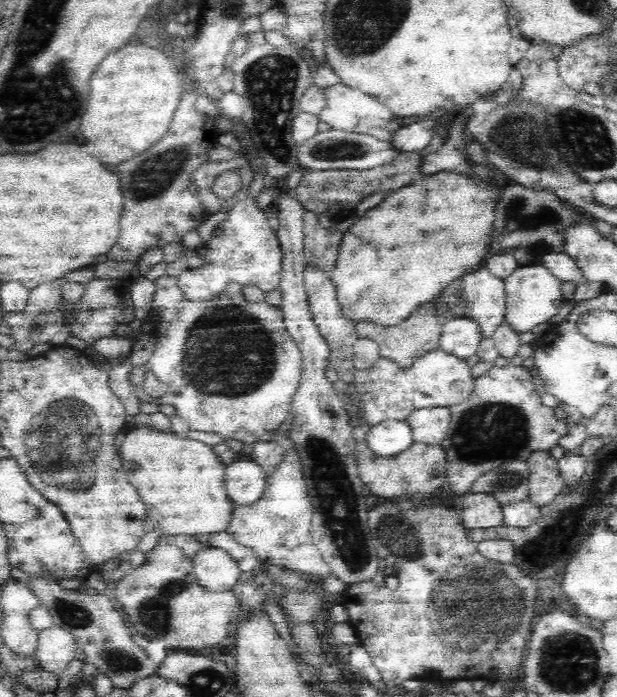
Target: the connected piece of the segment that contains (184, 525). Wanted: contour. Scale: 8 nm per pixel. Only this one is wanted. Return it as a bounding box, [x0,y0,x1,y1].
[119,426,235,538]

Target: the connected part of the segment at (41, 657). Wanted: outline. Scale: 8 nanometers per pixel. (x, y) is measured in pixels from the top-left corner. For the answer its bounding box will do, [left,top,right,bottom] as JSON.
[34,623,82,674]

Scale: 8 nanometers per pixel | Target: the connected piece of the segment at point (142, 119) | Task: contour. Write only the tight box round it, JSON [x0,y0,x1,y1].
[79,46,181,166]

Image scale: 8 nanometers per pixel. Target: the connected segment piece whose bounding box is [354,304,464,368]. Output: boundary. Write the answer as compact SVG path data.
M422 304L409 318L396 326L383 326L368 318L360 318L354 322L359 336L366 336L378 342L380 356L392 358L399 367L406 368L424 354L439 349L443 327L448 322L462 318L464 318L464 312L432 312L432 310L426 310L426 304Z

